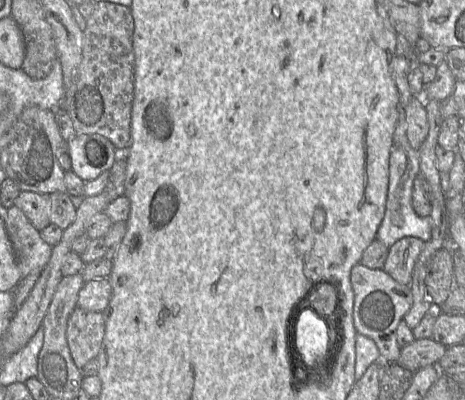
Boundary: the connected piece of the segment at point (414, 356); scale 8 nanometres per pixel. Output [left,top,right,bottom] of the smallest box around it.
[396,338,447,373]

